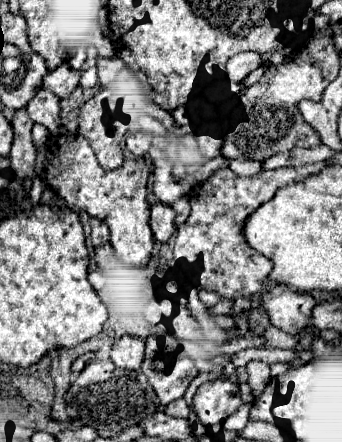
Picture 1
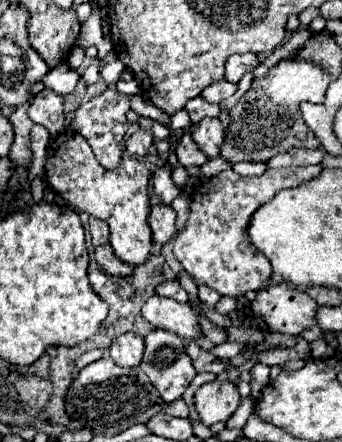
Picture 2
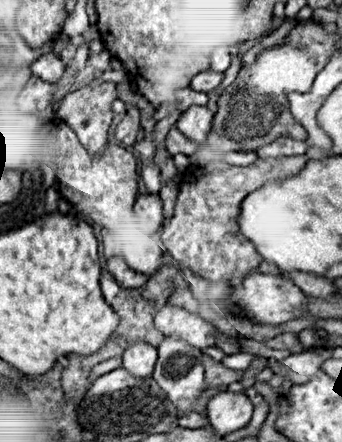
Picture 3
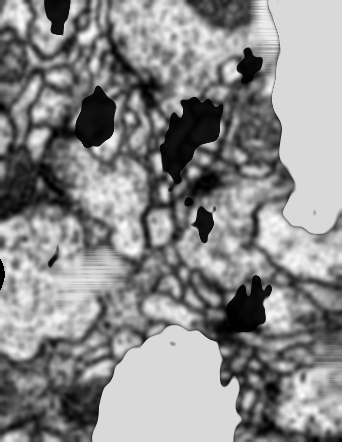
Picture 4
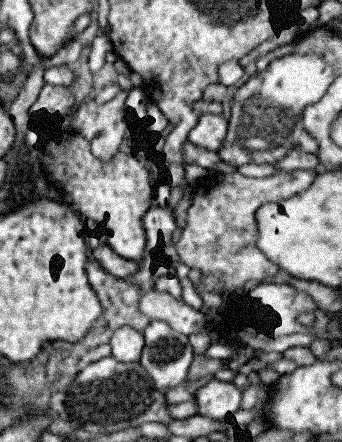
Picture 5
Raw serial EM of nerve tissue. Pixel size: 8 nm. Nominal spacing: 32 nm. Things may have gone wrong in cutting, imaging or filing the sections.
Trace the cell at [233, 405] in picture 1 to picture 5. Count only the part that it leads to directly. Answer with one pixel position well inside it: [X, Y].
[220, 400]

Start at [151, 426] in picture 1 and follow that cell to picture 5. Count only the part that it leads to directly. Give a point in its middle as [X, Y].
[200, 426]

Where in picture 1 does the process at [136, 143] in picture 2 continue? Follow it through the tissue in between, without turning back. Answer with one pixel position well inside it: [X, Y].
[139, 144]

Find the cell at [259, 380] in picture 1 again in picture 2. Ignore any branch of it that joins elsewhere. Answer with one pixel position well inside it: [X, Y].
[261, 372]

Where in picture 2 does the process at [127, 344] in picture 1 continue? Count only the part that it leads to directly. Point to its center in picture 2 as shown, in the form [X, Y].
[127, 350]

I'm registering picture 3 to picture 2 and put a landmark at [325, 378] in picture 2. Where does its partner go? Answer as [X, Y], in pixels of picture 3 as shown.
[312, 367]

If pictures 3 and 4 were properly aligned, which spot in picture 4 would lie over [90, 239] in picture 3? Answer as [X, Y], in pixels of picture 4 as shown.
[77, 228]

